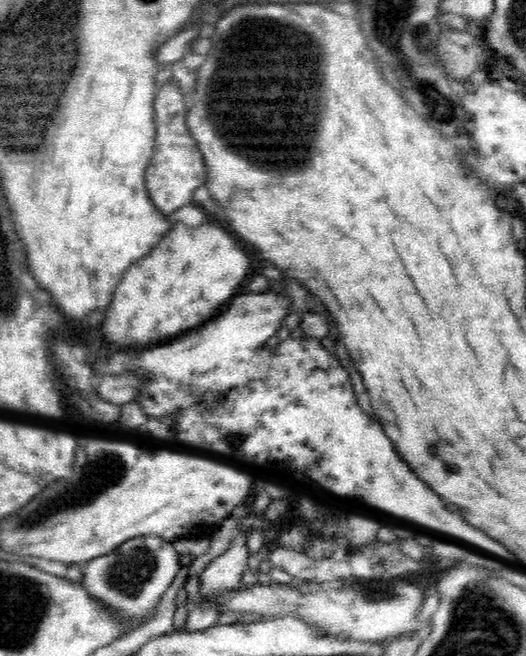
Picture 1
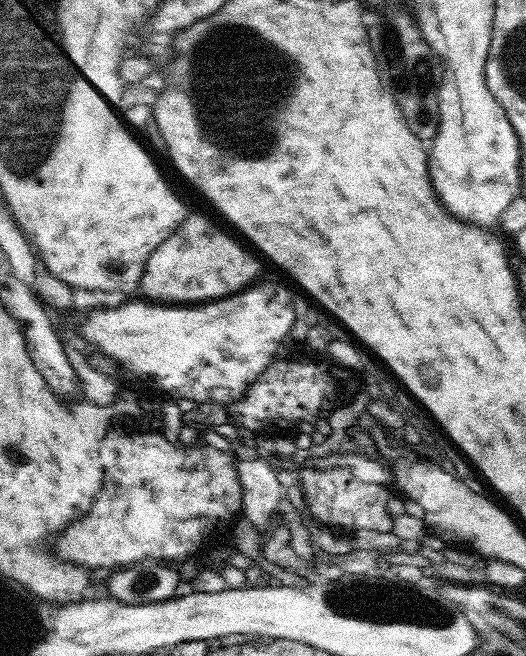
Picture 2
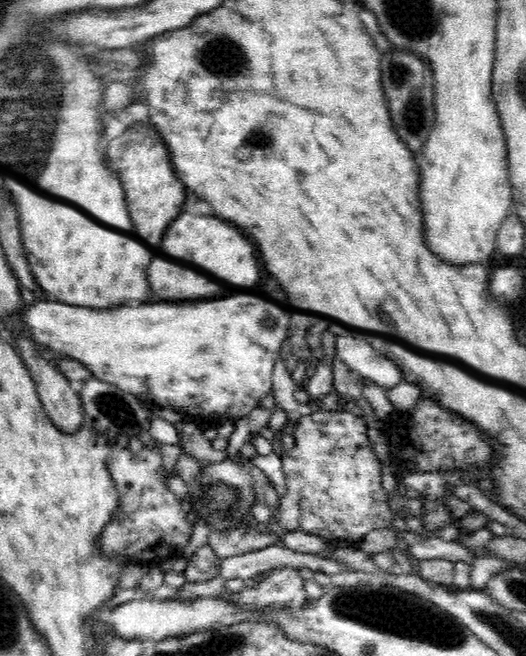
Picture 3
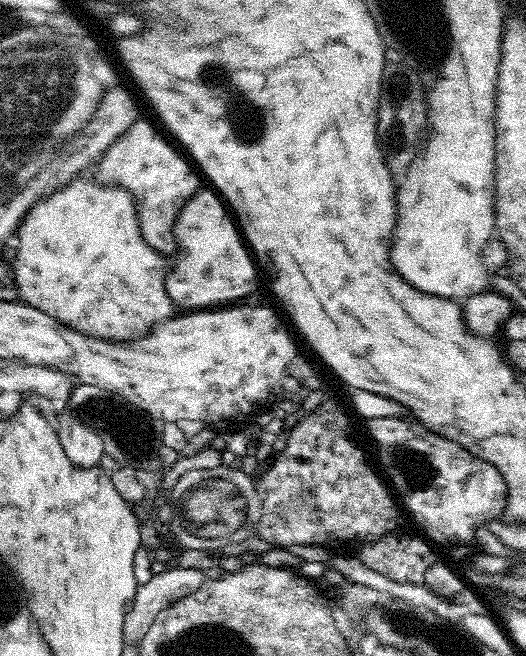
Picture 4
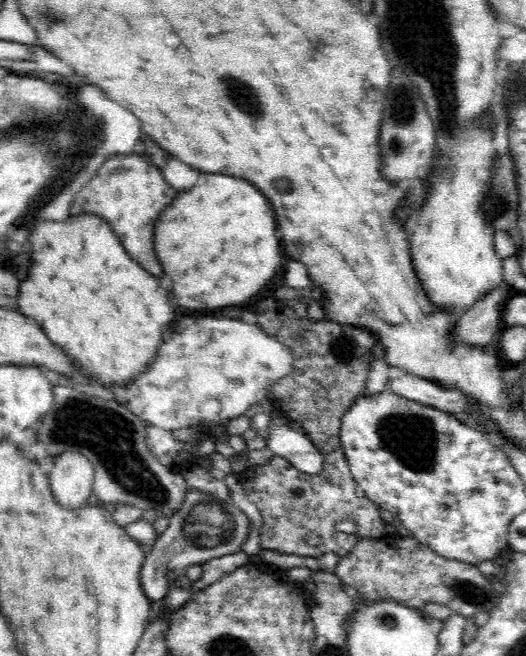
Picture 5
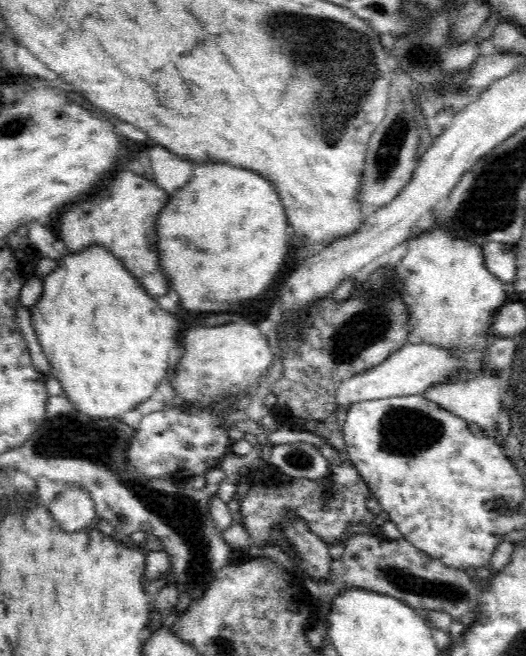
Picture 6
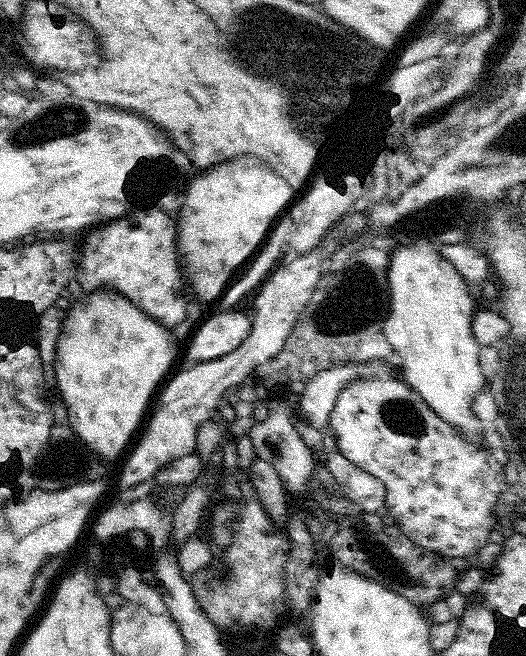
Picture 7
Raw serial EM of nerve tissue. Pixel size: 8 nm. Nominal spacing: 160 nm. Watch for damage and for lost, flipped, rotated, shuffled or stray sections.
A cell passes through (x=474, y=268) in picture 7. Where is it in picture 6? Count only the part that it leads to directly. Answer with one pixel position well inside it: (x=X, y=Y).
(x=499, y=258)

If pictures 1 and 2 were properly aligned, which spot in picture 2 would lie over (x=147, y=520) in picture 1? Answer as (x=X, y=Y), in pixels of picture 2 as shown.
(x=155, y=530)

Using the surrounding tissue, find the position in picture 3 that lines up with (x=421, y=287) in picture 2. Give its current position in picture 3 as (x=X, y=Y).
(x=422, y=294)

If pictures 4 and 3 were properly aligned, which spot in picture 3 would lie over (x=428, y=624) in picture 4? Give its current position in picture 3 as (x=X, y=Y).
(x=424, y=625)

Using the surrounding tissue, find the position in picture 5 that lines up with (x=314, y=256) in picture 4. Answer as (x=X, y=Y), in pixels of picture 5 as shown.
(x=346, y=240)

